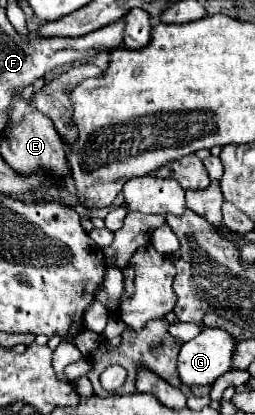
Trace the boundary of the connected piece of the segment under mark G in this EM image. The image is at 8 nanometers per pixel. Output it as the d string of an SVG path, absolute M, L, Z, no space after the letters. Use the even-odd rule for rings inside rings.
M205 327L195 339L183 343L179 351L179 375L189 387L211 385L217 377L233 371L237 341L219 327Z

